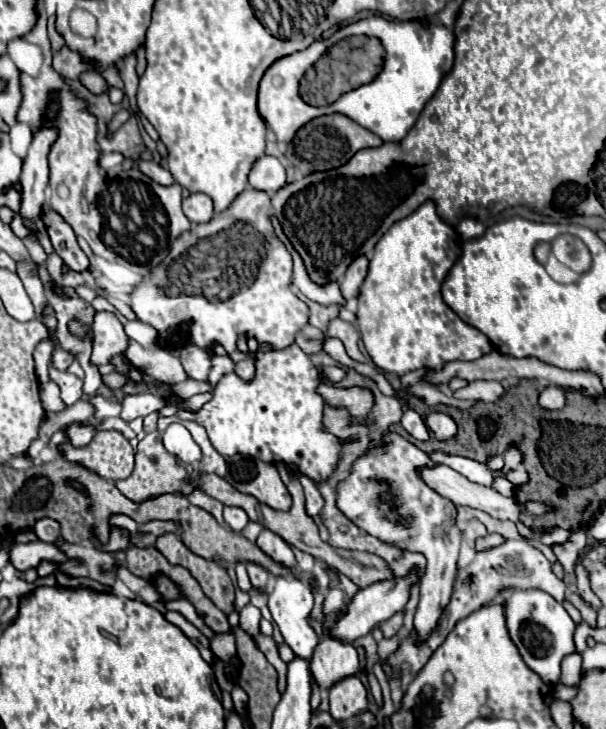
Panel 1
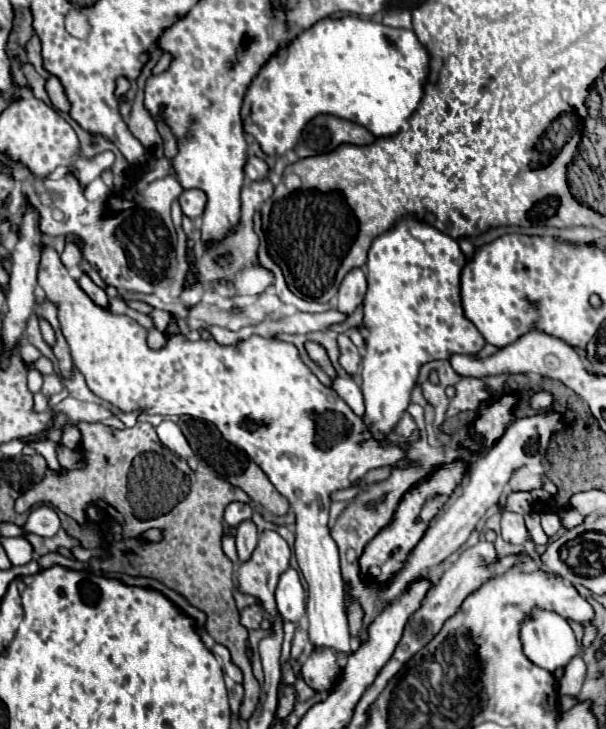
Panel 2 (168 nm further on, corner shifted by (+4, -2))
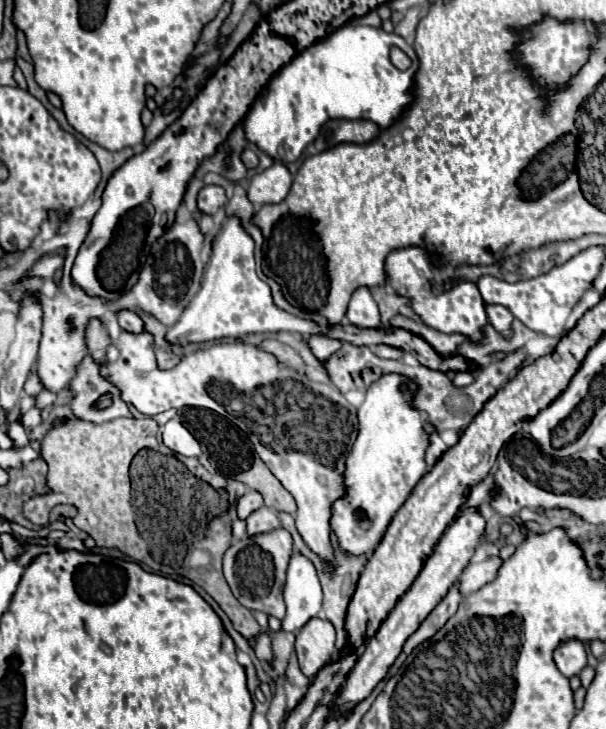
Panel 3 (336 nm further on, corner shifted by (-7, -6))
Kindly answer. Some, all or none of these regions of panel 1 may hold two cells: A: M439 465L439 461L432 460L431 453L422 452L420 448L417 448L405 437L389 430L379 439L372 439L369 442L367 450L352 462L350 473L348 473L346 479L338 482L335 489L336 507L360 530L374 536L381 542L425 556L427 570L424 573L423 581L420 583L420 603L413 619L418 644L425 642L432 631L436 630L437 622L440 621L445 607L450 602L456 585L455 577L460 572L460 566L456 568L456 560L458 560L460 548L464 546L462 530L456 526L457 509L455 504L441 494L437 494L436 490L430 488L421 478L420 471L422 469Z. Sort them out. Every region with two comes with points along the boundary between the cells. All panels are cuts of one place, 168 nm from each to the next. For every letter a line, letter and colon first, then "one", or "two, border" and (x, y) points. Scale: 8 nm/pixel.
A: one

